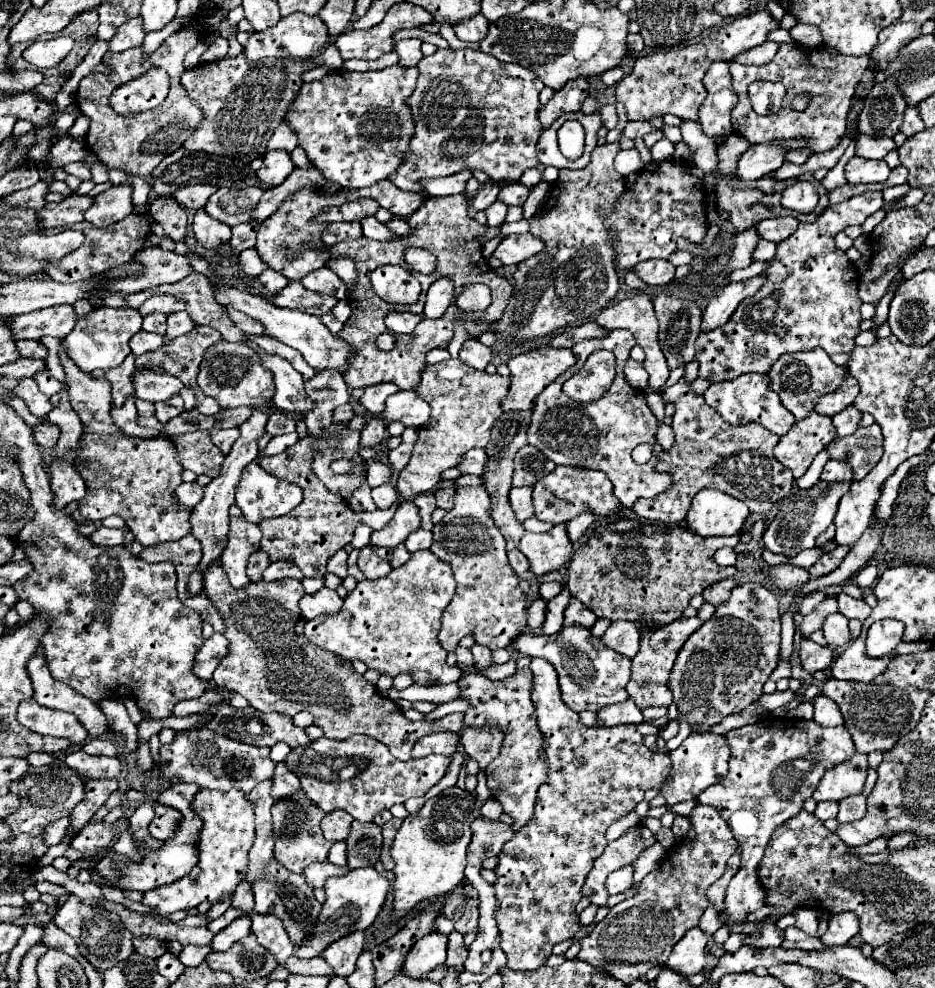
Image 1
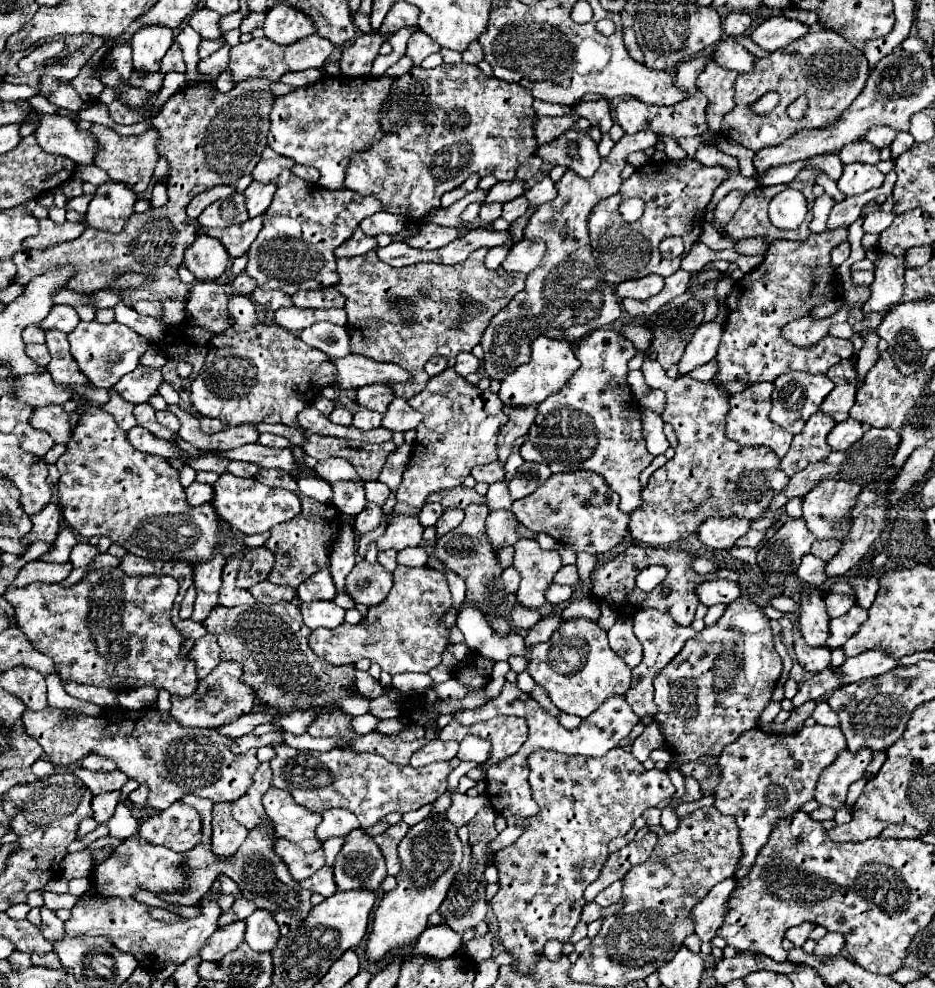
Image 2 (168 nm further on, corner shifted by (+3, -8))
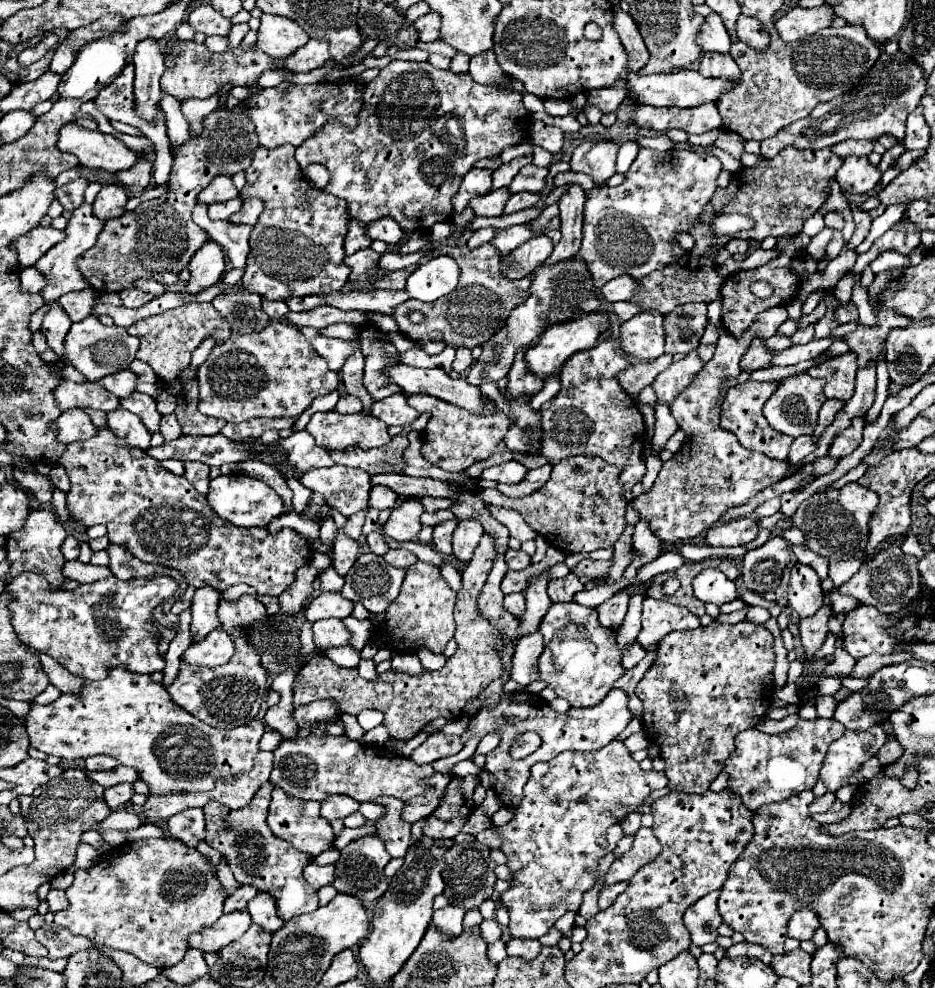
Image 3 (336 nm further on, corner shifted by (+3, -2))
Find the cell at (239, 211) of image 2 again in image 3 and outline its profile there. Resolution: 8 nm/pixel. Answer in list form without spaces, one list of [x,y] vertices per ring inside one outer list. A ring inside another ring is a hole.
[[[241,197],[213,203],[213,205],[209,205],[209,219],[229,219],[239,209],[241,209]]]

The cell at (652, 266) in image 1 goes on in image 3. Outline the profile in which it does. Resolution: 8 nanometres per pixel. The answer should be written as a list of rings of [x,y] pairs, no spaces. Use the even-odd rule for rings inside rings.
[[[621,275],[617,279],[611,279],[601,287],[601,295],[605,301],[615,303],[615,301],[627,301],[633,297],[633,293],[641,287],[639,281],[629,279],[629,275]]]

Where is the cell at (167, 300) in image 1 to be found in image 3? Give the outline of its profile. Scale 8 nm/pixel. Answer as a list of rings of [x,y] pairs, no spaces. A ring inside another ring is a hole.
[[[125,289],[119,293],[119,297],[123,299],[123,307],[141,307],[145,303],[149,303],[153,299],[153,295],[141,291],[141,289]]]

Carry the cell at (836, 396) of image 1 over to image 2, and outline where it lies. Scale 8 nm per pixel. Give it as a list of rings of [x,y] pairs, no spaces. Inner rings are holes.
[[[839,361],[833,365],[833,369],[827,371],[827,377],[835,383],[835,389],[825,397],[821,411],[829,413],[837,423],[845,421],[849,417],[849,409],[853,407],[855,393],[857,393],[857,379],[855,379],[855,363],[849,361]]]

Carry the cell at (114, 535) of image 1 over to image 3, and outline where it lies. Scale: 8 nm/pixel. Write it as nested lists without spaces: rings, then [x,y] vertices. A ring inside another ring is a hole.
[[[67,535],[67,539],[63,541],[61,549],[63,549],[63,555],[65,555],[67,561],[77,559],[77,555],[79,555],[79,539],[75,535]]]

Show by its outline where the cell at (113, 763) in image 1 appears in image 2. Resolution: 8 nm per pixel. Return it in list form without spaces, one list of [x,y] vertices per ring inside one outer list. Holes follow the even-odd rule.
[[[75,769],[75,775],[93,791],[93,795],[99,793],[107,793],[107,791],[119,791],[129,777],[125,777],[125,773],[121,771],[113,771],[113,773],[91,773],[87,769]]]

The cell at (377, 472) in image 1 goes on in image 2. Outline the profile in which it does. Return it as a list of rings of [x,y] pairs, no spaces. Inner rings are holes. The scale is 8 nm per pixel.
[[[367,481],[365,491],[367,491],[367,501],[377,503],[379,507],[383,507],[387,497],[389,497],[389,487],[385,483],[381,483],[381,481],[371,481],[371,483]]]

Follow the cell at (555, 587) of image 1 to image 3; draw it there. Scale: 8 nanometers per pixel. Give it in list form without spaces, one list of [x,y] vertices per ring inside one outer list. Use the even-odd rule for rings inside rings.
[[[569,573],[567,577],[561,577],[561,579],[553,579],[547,585],[547,593],[549,593],[551,601],[555,601],[555,603],[557,601],[571,601],[577,591],[583,591],[583,583],[573,573]]]

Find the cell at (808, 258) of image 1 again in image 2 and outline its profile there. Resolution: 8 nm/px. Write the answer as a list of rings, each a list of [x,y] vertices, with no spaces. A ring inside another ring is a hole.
[[[847,229],[833,233],[809,235],[805,241],[777,239],[769,245],[767,255],[759,267],[745,273],[725,299],[727,321],[723,327],[721,345],[717,351],[719,371],[715,379],[719,383],[745,381],[761,383],[775,381],[783,373],[827,373],[835,363],[855,355],[853,343],[827,335],[819,345],[811,349],[799,349],[781,337],[781,327],[793,319],[801,319],[811,313],[813,307],[825,305],[837,297],[835,271],[829,265],[831,249],[847,241]]]

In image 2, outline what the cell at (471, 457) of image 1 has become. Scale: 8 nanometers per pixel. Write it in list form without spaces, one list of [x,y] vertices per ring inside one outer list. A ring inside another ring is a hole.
[[[495,461],[495,463],[489,463],[489,465],[481,465],[477,469],[473,469],[471,473],[475,477],[475,481],[485,481],[485,483],[497,483],[497,481],[503,481],[505,479],[505,467],[503,463]]]

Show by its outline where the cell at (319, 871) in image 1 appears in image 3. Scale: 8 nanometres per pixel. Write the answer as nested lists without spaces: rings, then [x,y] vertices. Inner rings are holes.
[[[309,863],[303,869],[303,877],[305,881],[313,887],[313,889],[321,889],[325,885],[333,883],[333,865],[317,865],[317,863]]]

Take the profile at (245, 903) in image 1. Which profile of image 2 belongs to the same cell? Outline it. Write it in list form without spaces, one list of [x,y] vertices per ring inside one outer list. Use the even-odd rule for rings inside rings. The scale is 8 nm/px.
[[[219,875],[217,879],[219,879],[219,891],[221,891],[221,893],[231,893],[231,895],[235,895],[237,899],[241,897],[239,887],[237,887],[237,885],[227,877],[227,875]]]

